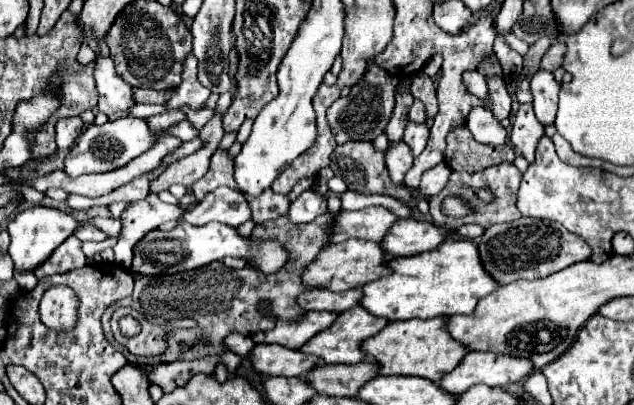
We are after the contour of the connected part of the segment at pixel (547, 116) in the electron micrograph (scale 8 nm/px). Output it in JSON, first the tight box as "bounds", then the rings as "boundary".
{"bounds":[530,70,560,124],"boundary":[[[538,70],[532,80],[530,80],[530,88],[532,88],[532,94],[534,94],[534,112],[536,112],[536,118],[542,122],[542,124],[554,124],[554,118],[556,118],[556,110],[558,110],[558,92],[560,92],[560,86],[558,82],[554,80],[552,72],[544,72],[544,70]]]}

